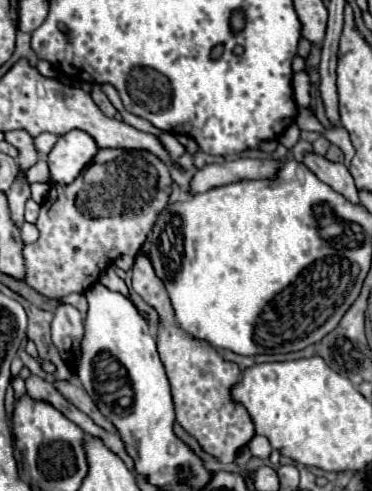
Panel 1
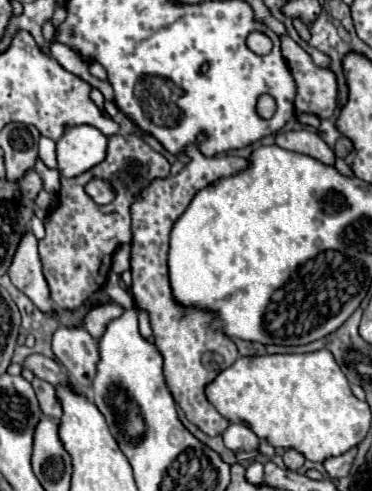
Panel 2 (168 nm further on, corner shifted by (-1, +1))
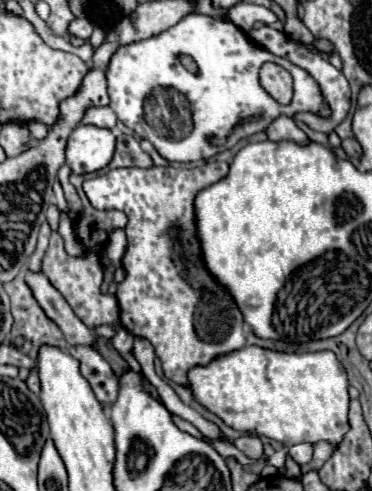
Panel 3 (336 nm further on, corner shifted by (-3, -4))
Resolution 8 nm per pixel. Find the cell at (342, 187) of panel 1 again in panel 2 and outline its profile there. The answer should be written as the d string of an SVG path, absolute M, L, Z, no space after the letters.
M300 129L300 131L284 131L276 135L276 145L282 149L290 149L308 157L318 159L324 165L334 167L334 153L332 149L322 141L318 133Z

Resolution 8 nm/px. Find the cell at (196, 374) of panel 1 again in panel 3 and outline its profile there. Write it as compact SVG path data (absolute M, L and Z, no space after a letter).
M212 160L204 166L196 166L196 168L172 168L172 166L150 166L150 168L114 168L110 172L106 172L104 176L96 176L96 178L88 178L84 180L84 192L88 196L88 200L92 202L94 208L98 210L122 210L126 212L128 216L128 224L126 224L126 238L128 238L128 244L126 244L126 252L122 256L122 268L126 272L124 280L118 284L118 290L116 290L116 300L118 300L118 306L120 306L120 324L134 336L138 338L146 338L152 342L154 350L156 350L156 356L160 358L162 362L162 370L164 370L164 376L178 382L178 384L188 384L186 382L186 372L188 368L196 366L196 364L208 364L210 360L214 360L216 356L220 354L226 354L226 352L232 352L232 350L238 350L246 344L246 336L244 336L244 318L242 318L242 312L238 310L232 294L226 290L226 286L222 286L208 270L206 270L206 264L204 264L204 258L202 258L202 248L200 248L200 238L198 238L198 226L196 226L196 212L194 212L194 198L200 190L208 188L210 184L218 182L220 178L224 178L228 174L228 164L226 162L218 162L218 160Z

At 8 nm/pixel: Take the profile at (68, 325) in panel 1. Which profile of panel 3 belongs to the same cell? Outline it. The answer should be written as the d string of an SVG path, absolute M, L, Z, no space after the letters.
M72 346L68 348L68 352L76 356L76 360L80 362L82 376L92 384L92 390L98 402L102 404L102 408L110 410L120 390L118 376L112 372L110 364L94 348L88 348L88 346Z

